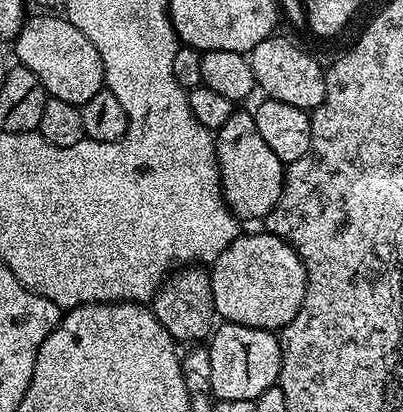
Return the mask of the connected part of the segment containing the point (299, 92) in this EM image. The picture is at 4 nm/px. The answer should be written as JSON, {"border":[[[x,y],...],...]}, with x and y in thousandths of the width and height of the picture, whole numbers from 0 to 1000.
{"border":[[[680,83],[660,92],[653,102],[643,102],[643,112],[633,112],[625,126],[615,129],[623,150],[623,170],[633,180],[633,199],[645,221],[658,221],[655,231],[670,243],[690,243],[692,248],[715,248],[720,257],[742,257],[759,267],[789,262],[806,235],[806,180],[809,167],[797,165],[797,155],[767,126],[754,126],[742,109],[727,97],[715,97],[707,87]]]}

